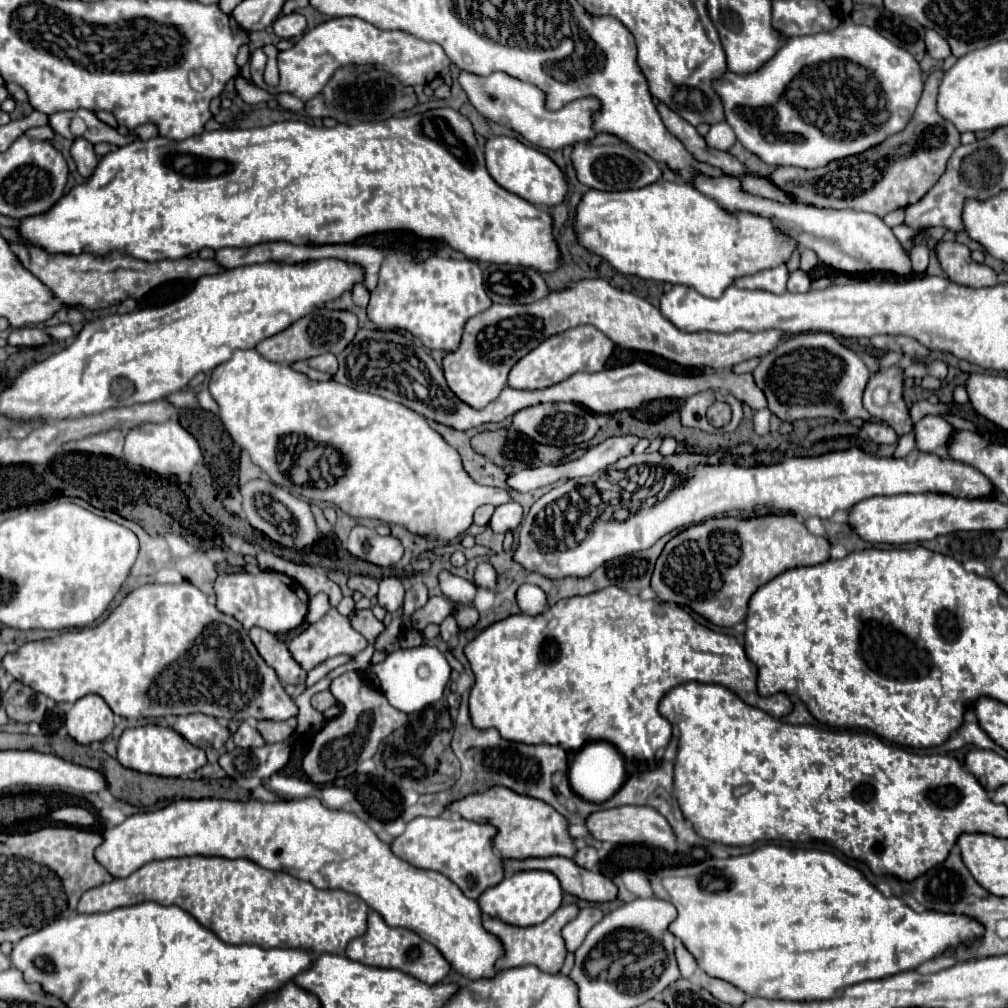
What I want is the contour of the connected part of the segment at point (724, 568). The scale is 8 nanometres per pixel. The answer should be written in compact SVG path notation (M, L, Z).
M792 513L750 519L714 517L680 531L666 543L650 587L664 603L690 607L714 625L732 627L746 619L748 601L758 587L788 569L828 561L828 551L828 539L808 533L804 521Z

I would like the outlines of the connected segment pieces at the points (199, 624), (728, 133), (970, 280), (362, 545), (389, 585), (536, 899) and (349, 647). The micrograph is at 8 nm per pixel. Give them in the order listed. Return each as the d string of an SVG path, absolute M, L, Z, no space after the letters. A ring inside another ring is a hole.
M188 581L178 585L142 585L126 595L122 603L96 627L66 631L60 633L58 639L28 641L18 651L8 653L2 663L14 679L30 685L34 691L44 693L56 703L74 703L88 693L96 693L112 707L116 715L126 719L204 713L216 719L236 721L246 721L250 717L256 721L286 721L298 715L294 699L282 691L276 671L266 667L258 649L250 641L248 631L244 631L244 627L238 625L232 617L226 617L216 607L212 607L208 597Z
M716 123L706 133L706 143L720 151L730 149L734 145L734 141L736 141L736 135L734 135L732 127L728 127L728 123Z
M936 243L936 255L938 255L938 261L944 269L944 273L948 275L948 279L952 283L960 283L964 287L992 287L992 285L998 285L1000 279L998 279L998 273L992 271L990 267L986 265L978 265L972 257L970 257L970 251L968 247L960 245L960 243Z
M358 525L350 531L346 549L354 557L380 565L380 567L396 565L404 555L404 547L396 537L392 537L392 535L380 537L374 529L368 529L362 525Z
M392 575L392 577L386 577L386 579L380 581L380 589L378 589L378 595L376 597L378 597L378 603L386 611L394 613L394 611L398 611L402 607L404 593L406 593L404 585L400 583L400 579L396 575Z
M516 871L512 875L506 875L498 885L488 887L480 895L478 905L482 913L498 917L504 923L530 927L548 919L562 905L562 887L550 871Z
M330 607L330 611L316 623L308 625L298 637L294 637L288 645L292 657L306 669L310 671L312 667L316 667L318 663L330 659L330 657L336 657L336 655L342 655L342 653L348 653L348 655L356 655L360 651L364 651L366 647L366 639L364 635L360 635L352 625L350 625L350 619L340 615L336 611L336 607Z

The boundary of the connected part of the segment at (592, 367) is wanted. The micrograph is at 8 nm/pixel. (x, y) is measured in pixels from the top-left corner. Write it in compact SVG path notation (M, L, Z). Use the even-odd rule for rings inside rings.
M580 325L580 327L574 327L564 333L548 337L536 349L532 349L526 357L522 357L512 367L512 371L508 375L508 385L512 389L546 389L580 371L596 373L596 371L604 369L612 351L614 351L614 343L604 333L600 333L592 325Z

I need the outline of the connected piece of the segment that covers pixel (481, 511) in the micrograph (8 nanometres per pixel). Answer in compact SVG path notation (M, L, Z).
M482 505L482 507L478 507L476 513L474 513L474 523L476 523L476 525L488 525L492 513L494 513L494 507L492 507L492 505Z

